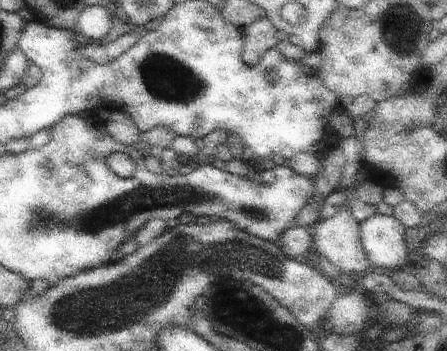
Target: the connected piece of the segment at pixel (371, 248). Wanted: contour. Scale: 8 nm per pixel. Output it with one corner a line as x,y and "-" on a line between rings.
379,212
360,224
361,242
373,267
388,268
393,273
410,263
405,229
393,215

